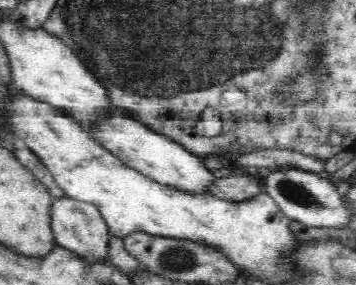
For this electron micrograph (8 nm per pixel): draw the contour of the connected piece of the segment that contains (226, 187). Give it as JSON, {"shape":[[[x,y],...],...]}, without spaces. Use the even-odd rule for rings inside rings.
{"shape":[[[234,174],[217,178],[215,184],[209,186],[208,194],[229,202],[245,202],[261,194],[261,188],[257,182],[258,176],[250,175]]]}

